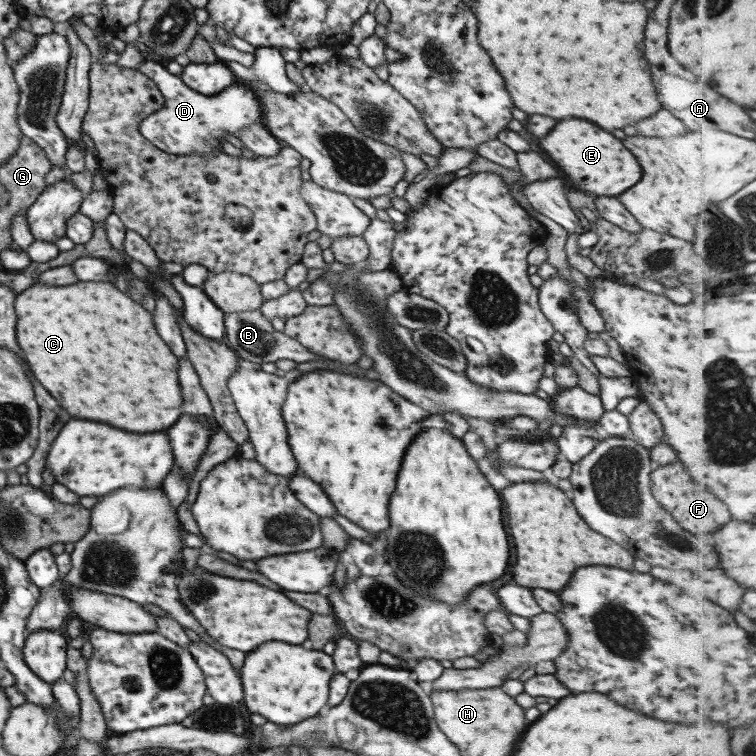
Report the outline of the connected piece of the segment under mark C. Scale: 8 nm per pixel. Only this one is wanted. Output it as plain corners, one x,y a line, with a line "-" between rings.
77,281
69,286
34,283
14,296
17,344
33,376
69,416
105,422
127,432
155,432
181,416
177,358
155,332
151,314
107,281

